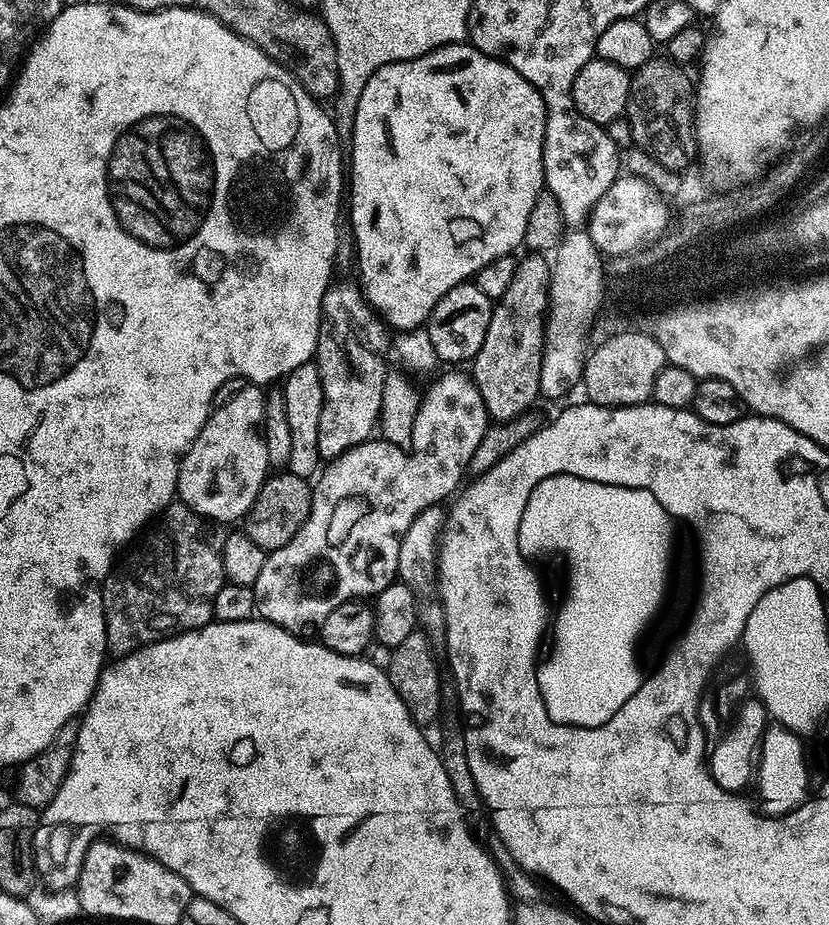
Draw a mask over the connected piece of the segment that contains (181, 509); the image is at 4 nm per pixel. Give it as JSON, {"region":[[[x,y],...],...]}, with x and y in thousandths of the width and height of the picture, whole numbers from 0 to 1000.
{"region":[[[209,543],[192,559],[188,575],[179,579],[179,585],[165,597],[159,597],[150,606],[131,618],[123,632],[125,642],[125,677],[130,680],[130,701],[148,711],[165,701],[186,696],[204,688],[220,683],[234,683],[248,675],[257,674],[256,652],[263,638],[273,630],[270,622],[271,572],[264,565],[241,558],[221,543]]]}

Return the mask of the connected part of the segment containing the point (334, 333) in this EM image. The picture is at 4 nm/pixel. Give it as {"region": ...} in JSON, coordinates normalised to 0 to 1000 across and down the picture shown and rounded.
{"region":[[[404,314],[392,319],[390,336],[394,345],[397,342],[405,350],[392,349],[388,362],[381,366],[392,430],[384,456],[384,486],[391,495],[407,495],[439,479],[450,470],[449,462],[452,464],[460,453],[466,400],[458,394],[449,398],[449,385],[444,382],[449,368],[437,351],[425,350],[425,337],[433,333],[433,326],[425,320],[414,320]]]}

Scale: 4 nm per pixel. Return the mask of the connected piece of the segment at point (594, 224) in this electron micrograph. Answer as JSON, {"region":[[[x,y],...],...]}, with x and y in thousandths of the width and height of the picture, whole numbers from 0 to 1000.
{"region":[[[749,188],[709,230],[708,258],[714,259],[730,278],[745,276],[753,279],[800,253],[808,235],[806,221],[807,217],[774,192]]]}

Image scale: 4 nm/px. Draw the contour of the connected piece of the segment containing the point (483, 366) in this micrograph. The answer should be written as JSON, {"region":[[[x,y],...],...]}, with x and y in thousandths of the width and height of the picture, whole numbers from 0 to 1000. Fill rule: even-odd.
{"region":[[[651,277],[628,280],[615,314],[593,334],[586,365],[572,386],[568,410],[595,455],[628,450],[643,440],[654,412],[654,386],[659,379],[659,334],[663,329],[663,285]]]}

